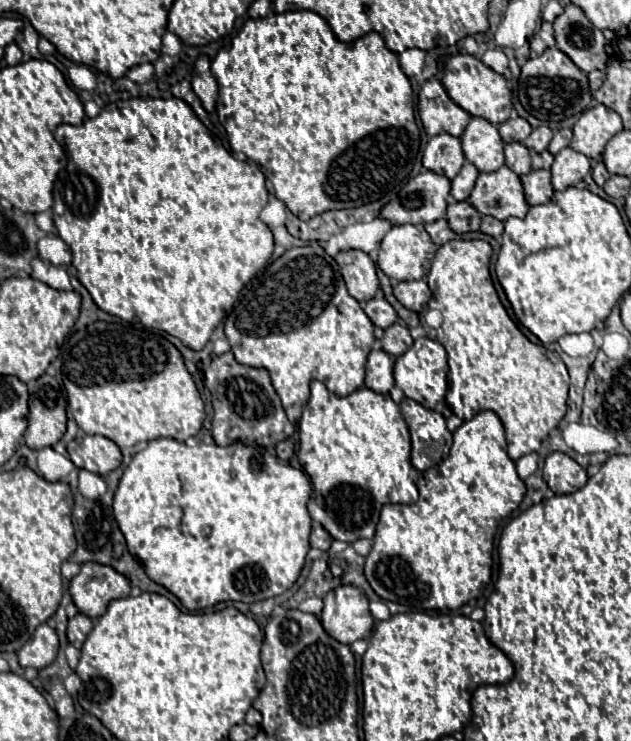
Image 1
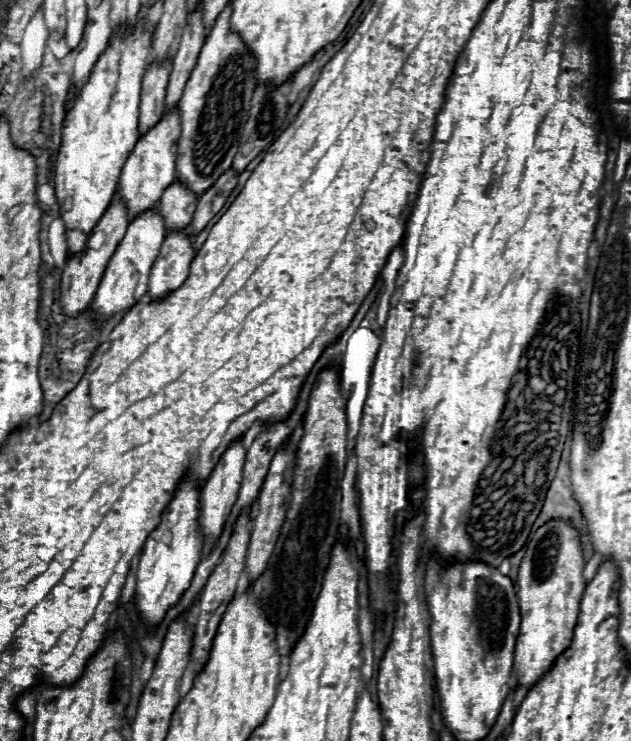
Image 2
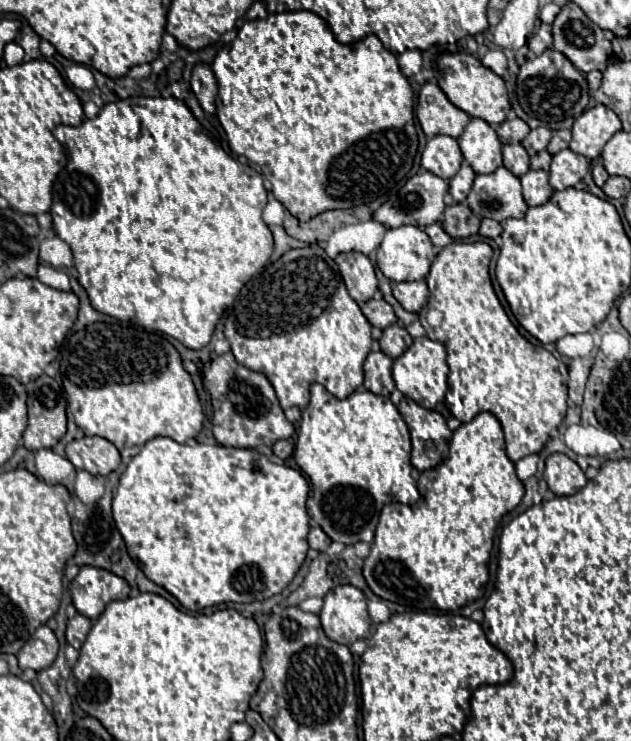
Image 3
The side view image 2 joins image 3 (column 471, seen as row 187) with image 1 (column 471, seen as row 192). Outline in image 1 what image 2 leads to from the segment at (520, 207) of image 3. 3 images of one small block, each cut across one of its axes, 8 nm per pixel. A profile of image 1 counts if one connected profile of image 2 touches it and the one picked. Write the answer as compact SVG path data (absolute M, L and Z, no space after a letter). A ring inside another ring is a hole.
M508 166L480 174L470 202L482 216L494 216L502 222L510 216L526 218L526 212L530 208L524 198L520 176Z

